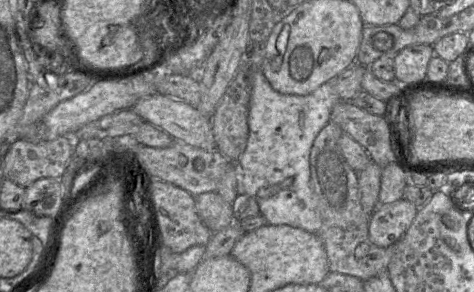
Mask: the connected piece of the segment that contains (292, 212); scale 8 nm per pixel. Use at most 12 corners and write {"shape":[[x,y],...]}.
{"shape":[[249,65],[237,194],[268,224],[317,233],[310,152],[335,77],[282,94]]}

